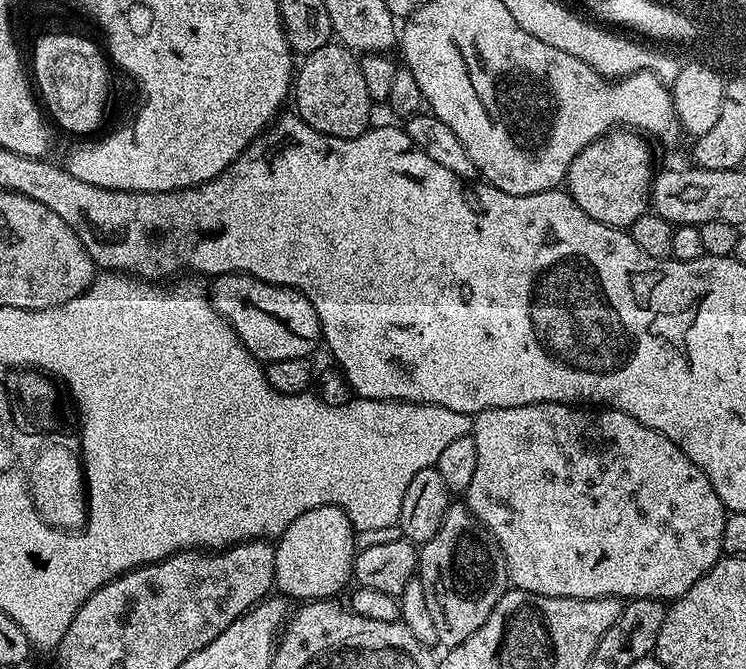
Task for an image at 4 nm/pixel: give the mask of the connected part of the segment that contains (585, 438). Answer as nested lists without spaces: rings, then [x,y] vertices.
[[[570,404],[488,408],[485,412],[475,413],[470,435],[474,438],[474,446],[478,446],[478,466],[466,493],[468,509],[498,542],[508,564],[508,579],[523,592],[579,600],[619,596],[625,601],[650,598],[671,602],[686,594],[698,578],[705,576],[722,559],[726,509],[718,494],[714,494],[710,478],[674,441],[658,430],[650,430],[650,426],[642,426],[642,422],[635,420],[629,412],[619,412],[617,408],[607,406],[593,410],[588,406]]]

